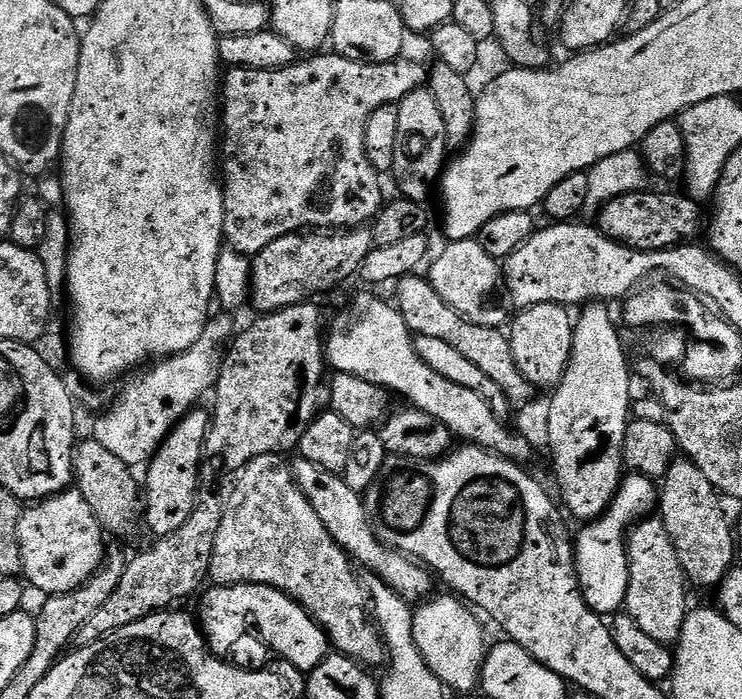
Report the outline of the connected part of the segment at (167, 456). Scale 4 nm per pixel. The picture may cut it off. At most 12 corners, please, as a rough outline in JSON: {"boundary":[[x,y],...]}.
{"boundary":[[209,413],[181,417],[142,484],[153,537],[196,508]]}

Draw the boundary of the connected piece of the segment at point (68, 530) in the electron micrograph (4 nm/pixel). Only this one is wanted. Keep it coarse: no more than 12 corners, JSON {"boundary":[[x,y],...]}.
{"boundary":[[78,490],[21,511],[23,579],[73,592],[103,564],[100,523]]}

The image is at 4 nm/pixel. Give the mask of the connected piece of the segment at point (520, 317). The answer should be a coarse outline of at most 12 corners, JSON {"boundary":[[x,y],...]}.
{"boundary":[[563,304],[517,311],[508,345],[533,389],[555,389],[572,353]]}

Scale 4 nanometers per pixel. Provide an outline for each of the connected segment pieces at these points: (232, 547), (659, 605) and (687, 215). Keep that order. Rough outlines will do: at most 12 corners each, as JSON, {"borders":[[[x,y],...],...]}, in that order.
{"borders":[[[281,457],[235,477],[208,575],[265,584],[383,665],[353,561]],[[664,521],[627,535],[623,607],[654,642],[675,645],[690,611]],[[631,192],[594,224],[637,252],[695,241],[701,205],[687,194]]]}

